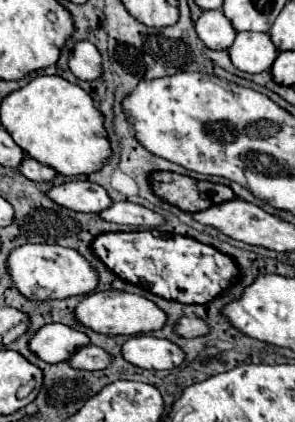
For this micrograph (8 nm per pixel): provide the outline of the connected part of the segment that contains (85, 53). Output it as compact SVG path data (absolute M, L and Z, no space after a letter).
M77 41L69 57L69 69L77 79L93 81L101 75L101 55L89 41Z

